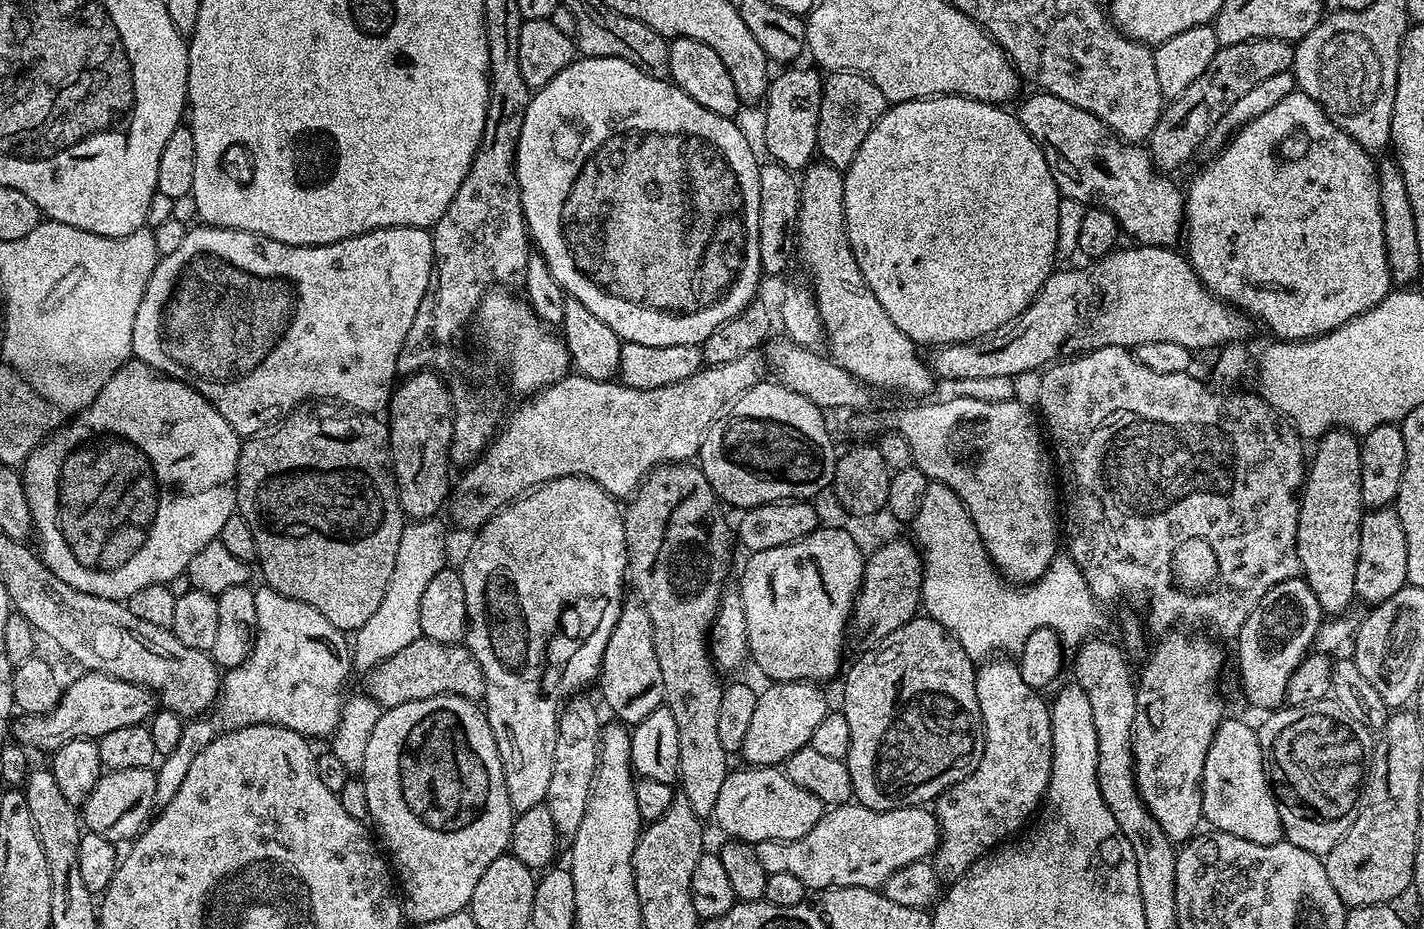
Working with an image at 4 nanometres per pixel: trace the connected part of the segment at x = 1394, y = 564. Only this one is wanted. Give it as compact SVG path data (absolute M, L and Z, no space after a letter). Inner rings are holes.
M1395 507L1373 508L1365 511L1360 523L1360 545L1354 586L1356 595L1368 606L1386 602L1398 590L1408 584L1406 574L1406 530L1402 530L1402 518L1398 518Z

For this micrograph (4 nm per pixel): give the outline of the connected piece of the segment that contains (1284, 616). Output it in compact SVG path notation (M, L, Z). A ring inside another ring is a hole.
M1303 578L1278 582L1278 586L1266 590L1266 594L1258 602L1258 606L1254 606L1254 610L1240 628L1239 636L1234 640L1236 660L1240 663L1240 684L1244 687L1245 698L1254 707L1275 710L1285 703L1290 678L1315 645L1321 619L1318 598L1314 598L1314 590L1310 590L1310 586Z

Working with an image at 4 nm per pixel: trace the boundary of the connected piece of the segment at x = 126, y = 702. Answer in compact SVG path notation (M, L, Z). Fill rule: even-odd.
M85 671L80 675L84 676L78 677L69 688L67 685L61 691L60 701L49 712L29 712L17 715L10 724L11 739L25 750L37 748L40 752L51 754L57 752L66 742L74 742L75 740L99 741L100 737L110 734L110 730L119 730L121 726L143 724L153 712L157 711L158 701L153 689L143 688L141 684L126 682L122 678L114 678L101 672Z

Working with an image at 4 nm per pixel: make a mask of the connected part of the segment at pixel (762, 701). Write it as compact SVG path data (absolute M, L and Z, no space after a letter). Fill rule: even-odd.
M785 680L783 682L772 682L767 685L765 692L761 691L756 698L754 715L750 721L750 727L746 730L746 738L742 742L740 752L745 756L747 763L752 766L770 768L783 765L798 750L809 747L812 743L814 729L822 723L822 718L830 711L830 704L824 697L824 692L819 683L807 680Z

